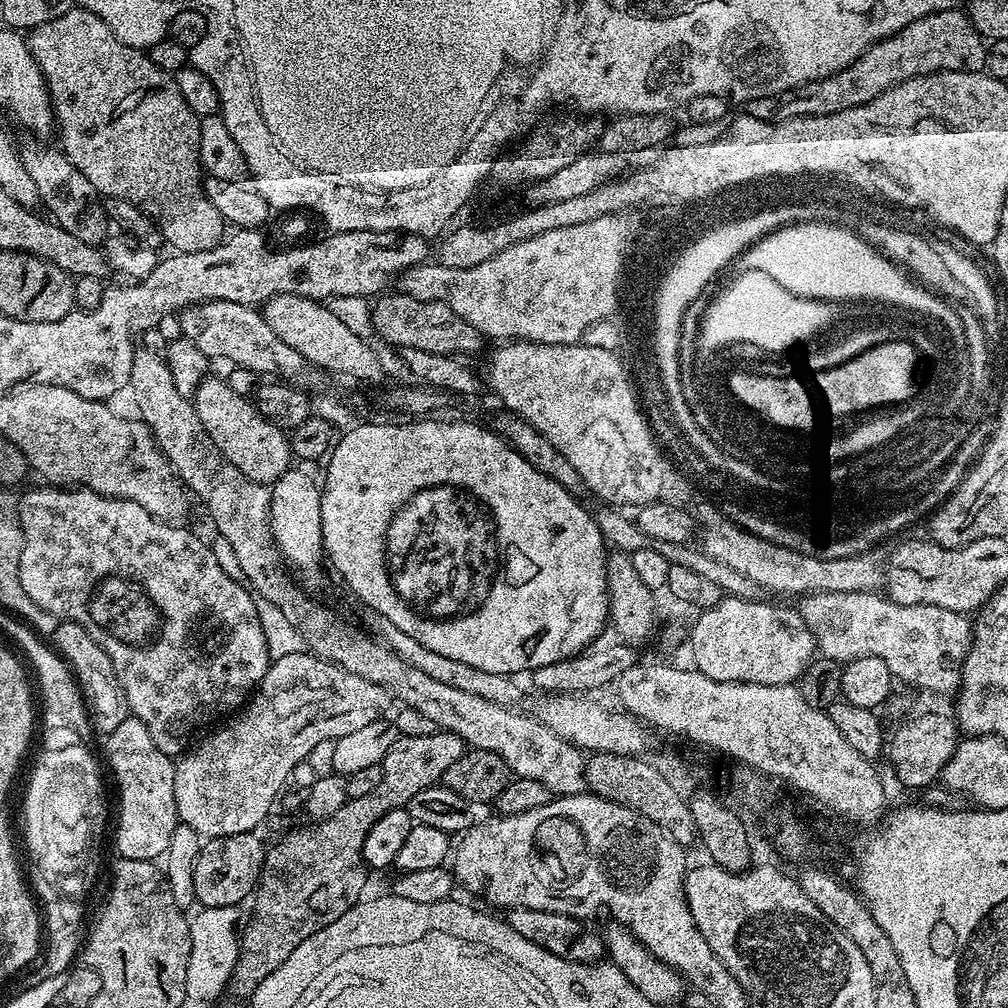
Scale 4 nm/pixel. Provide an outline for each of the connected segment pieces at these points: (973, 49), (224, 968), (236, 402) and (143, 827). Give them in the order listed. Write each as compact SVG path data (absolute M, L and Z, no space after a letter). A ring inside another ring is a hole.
M947 8L941 12L931 12L928 16L918 18L910 22L902 30L898 30L892 36L872 44L850 66L838 70L821 80L811 80L805 84L799 84L797 88L791 88L778 96L767 96L757 100L748 100L742 106L747 115L759 120L779 122L781 120L793 120L799 116L825 116L826 114L838 114L842 110L850 110L854 106L862 106L878 94L906 82L910 78L929 76L935 72L982 72L985 71L984 63L988 57L988 44L983 36L974 30L974 26L968 20L963 11L956 8Z
M208 907L199 909L197 913L189 921L190 959L186 966L186 998L189 1001L206 1002L214 999L220 992L223 993L228 981L232 979L233 968L239 956L239 909L237 907Z
M215 374L209 375L195 387L194 394L196 413L209 439L221 455L246 474L246 478L271 486L293 467L289 433L266 420L249 397L231 389L227 379L220 377L219 380Z
M129 714L126 722L121 722L113 732L107 733L106 740L108 740L108 764L112 767L112 772L116 775L116 788L120 791L120 813L115 813L114 824L116 820L116 856L121 860L151 860L153 862L159 861L167 853L170 846L170 834L174 834L178 817L176 814L176 803L174 802L174 770L176 765L173 757L162 754L162 750L158 750L158 746L154 746L154 738L150 738L150 730L146 730L146 726L142 724L140 719L134 715Z

